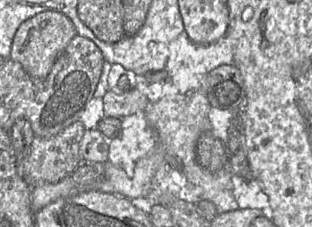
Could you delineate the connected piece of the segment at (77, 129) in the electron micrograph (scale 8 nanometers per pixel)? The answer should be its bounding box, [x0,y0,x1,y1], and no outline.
[17,121,84,188]

